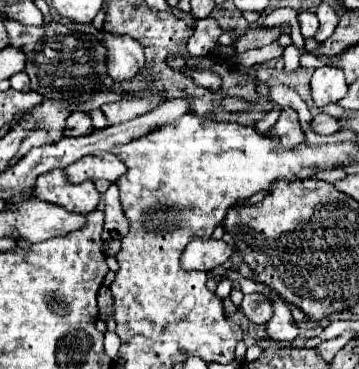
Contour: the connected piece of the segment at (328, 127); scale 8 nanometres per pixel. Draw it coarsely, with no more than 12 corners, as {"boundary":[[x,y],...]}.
{"boundary":[[320,114],[310,122],[316,134],[338,132],[338,120],[328,114]]}

